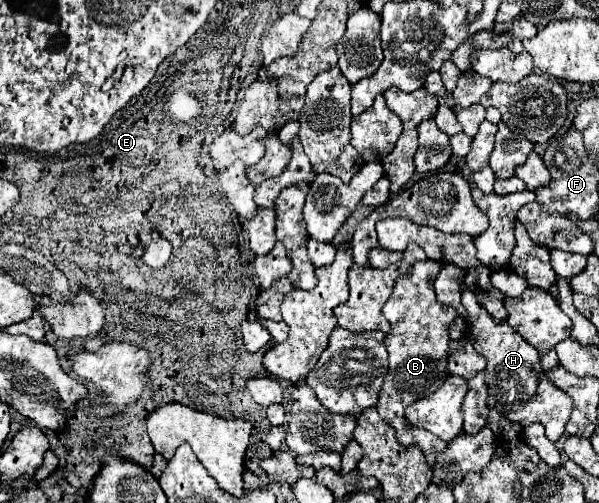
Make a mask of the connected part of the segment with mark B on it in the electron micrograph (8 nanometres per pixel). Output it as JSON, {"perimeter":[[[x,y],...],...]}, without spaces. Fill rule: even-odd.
{"perimeter":[[[432,260],[416,262],[408,276],[404,274],[398,278],[398,282],[392,290],[392,296],[382,306],[382,314],[392,324],[392,330],[386,336],[390,368],[384,378],[384,386],[380,390],[380,398],[376,404],[378,414],[390,426],[396,428],[398,442],[404,446],[418,444],[426,454],[428,466],[432,466],[436,460],[436,454],[444,450],[440,440],[427,430],[420,429],[417,432],[418,436],[402,436],[402,432],[406,428],[410,428],[404,418],[406,406],[410,406],[412,402],[422,400],[426,396],[432,396],[448,378],[448,342],[450,342],[448,326],[452,324],[452,320],[458,314],[454,314],[454,308],[446,308],[446,306],[438,304],[438,300],[436,300],[432,284],[434,284],[434,278],[438,276],[440,268],[442,268],[442,264],[432,262]]]}

